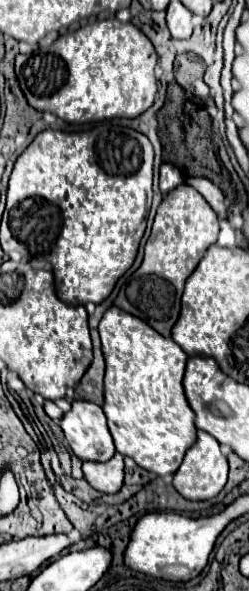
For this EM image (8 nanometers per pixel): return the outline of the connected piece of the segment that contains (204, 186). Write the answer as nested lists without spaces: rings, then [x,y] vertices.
[[[191,177],[191,179],[187,179],[187,183],[189,183],[191,187],[195,187],[195,189],[205,197],[205,201],[213,207],[213,211],[215,211],[221,219],[227,217],[225,197],[223,197],[223,193],[221,193],[219,187],[215,187],[209,179],[203,179],[203,177]]]

